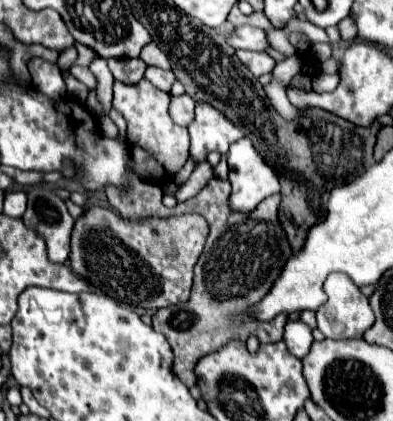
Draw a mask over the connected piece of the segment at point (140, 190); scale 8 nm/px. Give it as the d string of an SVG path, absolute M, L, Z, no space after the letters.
M211 178L195 198L189 198L175 208L165 208L161 204L161 188L147 182L133 182L133 190L129 190L129 194L117 194L117 190L109 190L107 194L111 208L115 208L127 220L171 218L195 212L209 222L211 232L207 236L205 250L195 266L195 282L189 300L183 304L161 308L153 314L153 328L161 332L173 348L173 372L187 388L197 384L193 364L199 356L219 350L221 344L229 342L231 338L241 338L245 342L249 334L257 334L259 342L263 344L279 342L283 338L283 326L289 318L289 314L279 314L271 322L259 322L247 316L247 310L271 290L283 266L293 256L287 234L283 232L279 222L281 194L265 198L251 212L231 210L229 194L229 180L219 178Z

